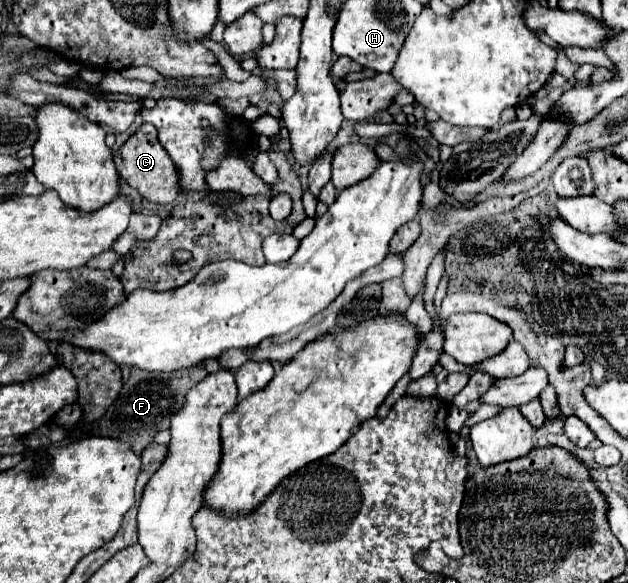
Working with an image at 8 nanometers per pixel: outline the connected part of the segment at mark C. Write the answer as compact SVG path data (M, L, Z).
M144 123L116 153L114 153L114 163L124 181L128 181L130 187L134 187L144 199L148 199L154 205L166 205L174 203L174 199L182 193L180 187L180 173L174 161L170 159L168 151L162 149L158 141L158 133L154 125Z

